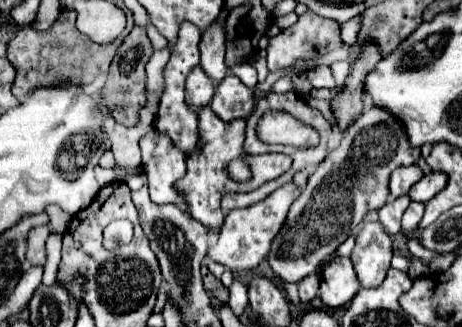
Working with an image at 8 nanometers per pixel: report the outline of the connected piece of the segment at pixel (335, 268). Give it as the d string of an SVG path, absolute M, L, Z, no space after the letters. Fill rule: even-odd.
M333 256L329 262L323 264L319 296L327 308L347 306L357 290L359 282L347 256Z

